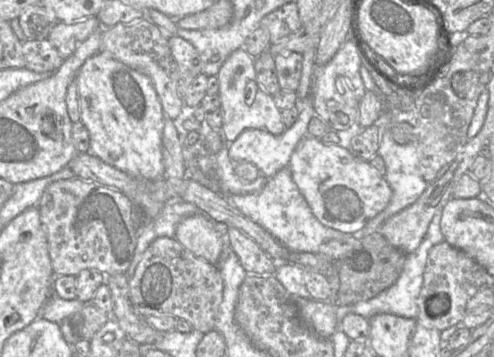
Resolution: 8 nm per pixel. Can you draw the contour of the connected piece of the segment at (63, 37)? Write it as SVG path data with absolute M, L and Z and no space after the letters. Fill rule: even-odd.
M87 17L73 23L59 22L50 31L47 39L65 60L93 32L102 28L97 17Z

